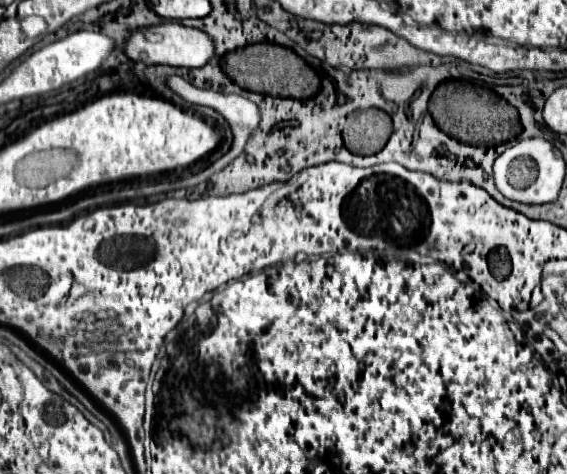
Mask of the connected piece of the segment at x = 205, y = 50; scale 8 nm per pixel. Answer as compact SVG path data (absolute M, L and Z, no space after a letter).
M165 21L145 29L137 29L125 41L125 55L145 65L175 65L175 67L201 67L213 55L213 41L199 29L185 27L175 21Z

